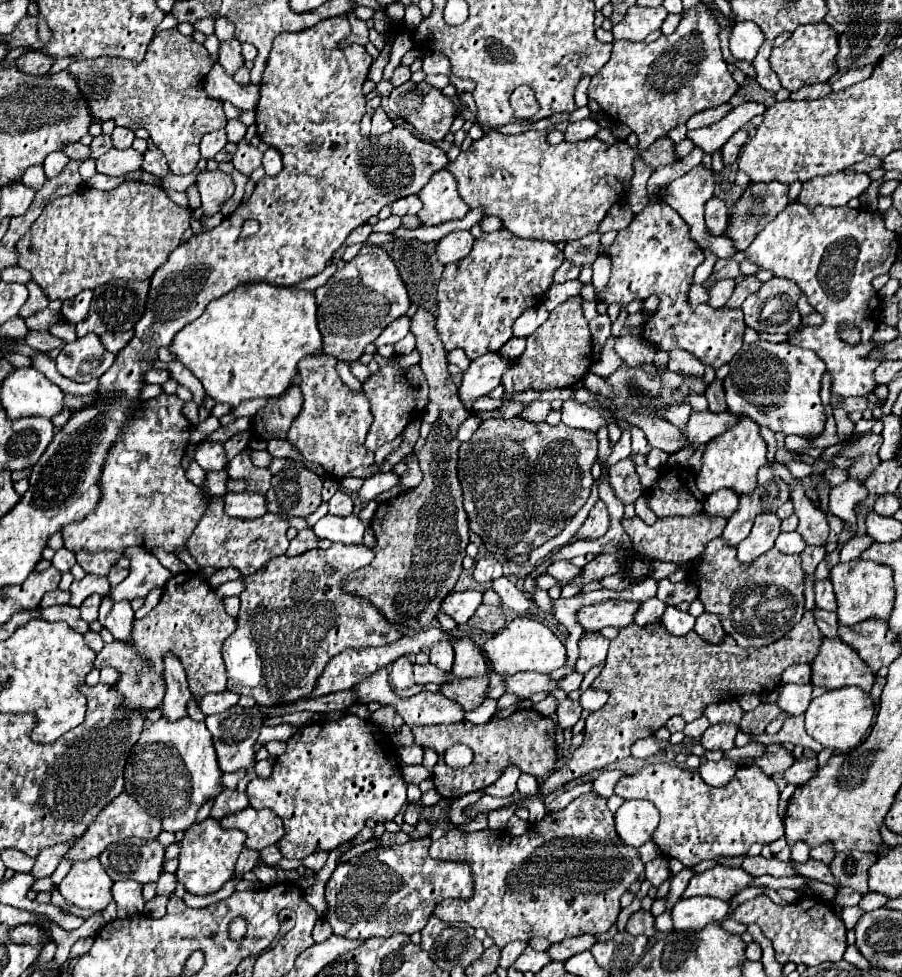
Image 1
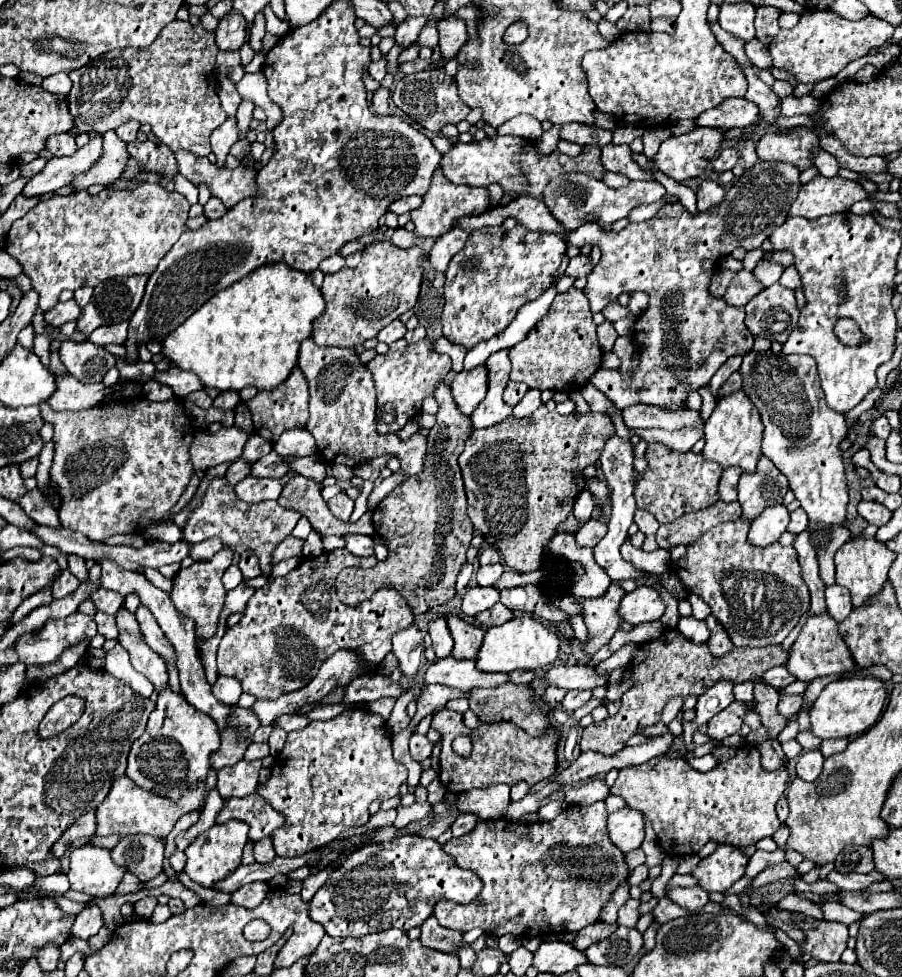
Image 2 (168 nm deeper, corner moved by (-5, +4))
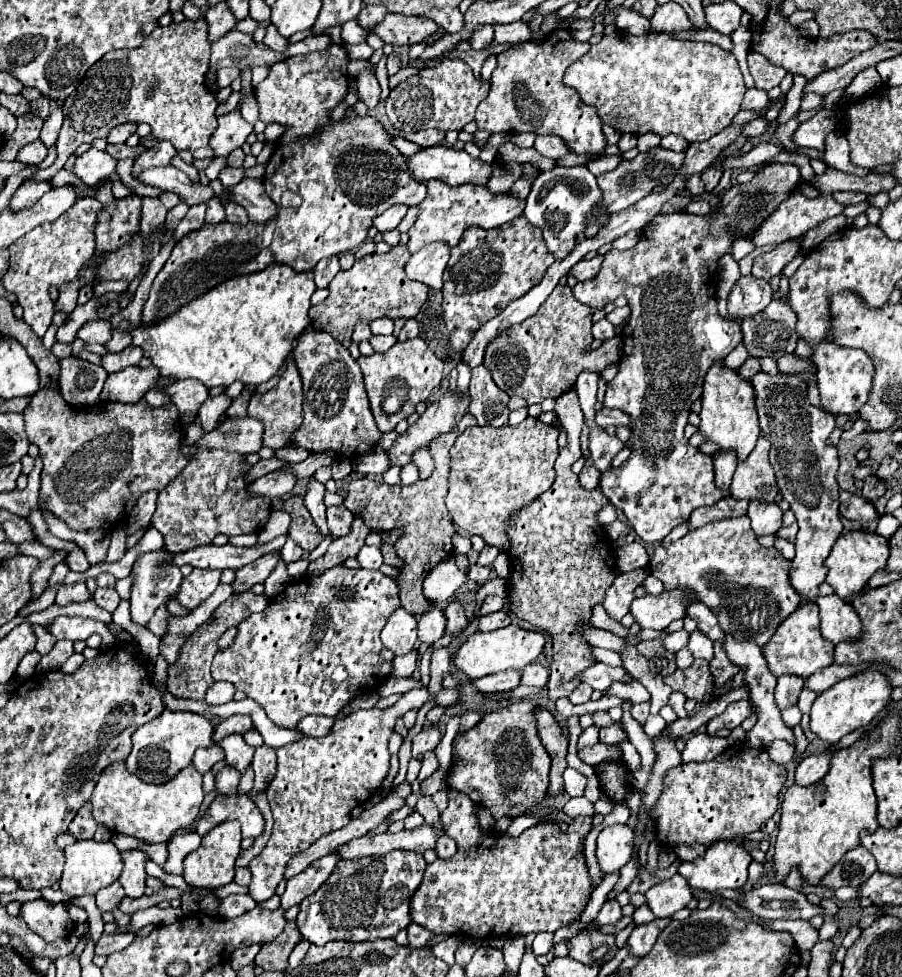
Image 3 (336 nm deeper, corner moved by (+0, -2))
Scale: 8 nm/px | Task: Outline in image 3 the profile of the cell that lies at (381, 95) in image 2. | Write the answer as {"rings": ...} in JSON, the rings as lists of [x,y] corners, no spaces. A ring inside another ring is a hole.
{"rings":[[[362,72],[362,74],[358,74],[356,86],[358,86],[358,94],[360,94],[362,102],[368,108],[376,108],[380,102],[380,92],[382,92],[376,76],[372,72]]]}

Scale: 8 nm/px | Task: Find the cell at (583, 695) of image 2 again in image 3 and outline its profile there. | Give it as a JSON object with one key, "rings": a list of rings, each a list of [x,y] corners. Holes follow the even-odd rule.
{"rings":[[[580,684],[580,686],[568,696],[568,700],[570,700],[572,704],[584,704],[584,702],[590,700],[590,694],[592,694],[592,688],[590,688],[588,684]]]}

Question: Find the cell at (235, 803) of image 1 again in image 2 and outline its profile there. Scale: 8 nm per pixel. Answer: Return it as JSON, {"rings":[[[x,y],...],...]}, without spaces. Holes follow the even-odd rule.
{"rings":[[[239,760],[233,766],[225,766],[217,772],[219,780],[217,780],[217,788],[223,794],[223,798],[231,798],[231,796],[249,796],[257,790],[257,778],[259,778],[259,770],[261,770],[261,762],[253,760],[253,762],[245,762]]]}

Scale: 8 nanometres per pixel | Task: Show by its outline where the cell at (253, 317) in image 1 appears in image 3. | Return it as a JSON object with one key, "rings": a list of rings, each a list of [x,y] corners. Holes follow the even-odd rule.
{"rings":[[[272,264],[266,270],[222,282],[220,286],[212,288],[210,292],[188,304],[188,308],[178,310],[174,316],[168,316],[166,320],[150,328],[134,328],[132,344],[140,346],[144,350],[144,356],[150,358],[164,376],[174,376],[178,380],[196,378],[206,388],[226,388],[236,380],[240,380],[244,386],[256,386],[268,382],[278,374],[278,370],[286,364],[294,342],[308,328],[310,296],[314,294],[314,290],[316,284],[312,280],[312,270],[296,272],[288,266]]]}

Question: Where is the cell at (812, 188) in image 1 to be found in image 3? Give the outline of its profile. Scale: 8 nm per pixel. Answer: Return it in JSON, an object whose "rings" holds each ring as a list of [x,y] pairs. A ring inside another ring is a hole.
{"rings":[[[794,192],[786,202],[780,204],[780,208],[774,210],[774,214],[756,230],[756,234],[752,236],[752,242],[756,246],[766,246],[766,244],[780,244],[784,240],[790,240],[790,238],[798,238],[798,236],[804,236],[808,230],[816,228],[820,222],[824,222],[826,218],[832,218],[832,216],[838,216],[844,212],[844,204],[836,202],[832,198],[832,194],[820,194],[816,198],[806,198],[804,194],[800,192]]]}

